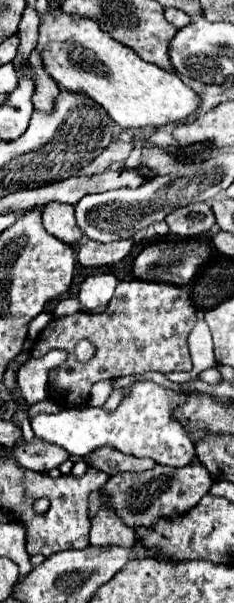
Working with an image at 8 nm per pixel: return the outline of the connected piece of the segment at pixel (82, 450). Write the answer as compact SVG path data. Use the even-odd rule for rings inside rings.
M138 381L132 393L124 397L120 407L112 413L94 407L84 411L62 409L56 415L40 413L32 419L32 429L40 439L62 445L70 455L85 457L96 447L114 445L118 451L134 457L150 457L160 465L184 467L194 459L194 443L188 439L186 431L182 431L184 427L172 419L174 409L182 405L182 401L186 401L184 393L174 393L152 381Z

